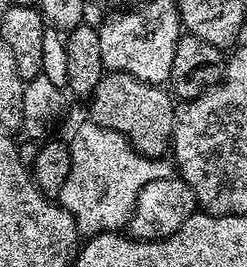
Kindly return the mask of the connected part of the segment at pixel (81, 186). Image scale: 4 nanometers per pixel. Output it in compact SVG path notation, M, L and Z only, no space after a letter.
M84 122L69 136L71 165L69 178L61 186L58 203L71 215L80 237L90 238L102 232L119 232L131 223L137 198L149 182L173 175L173 164L167 158L143 156L117 130Z

